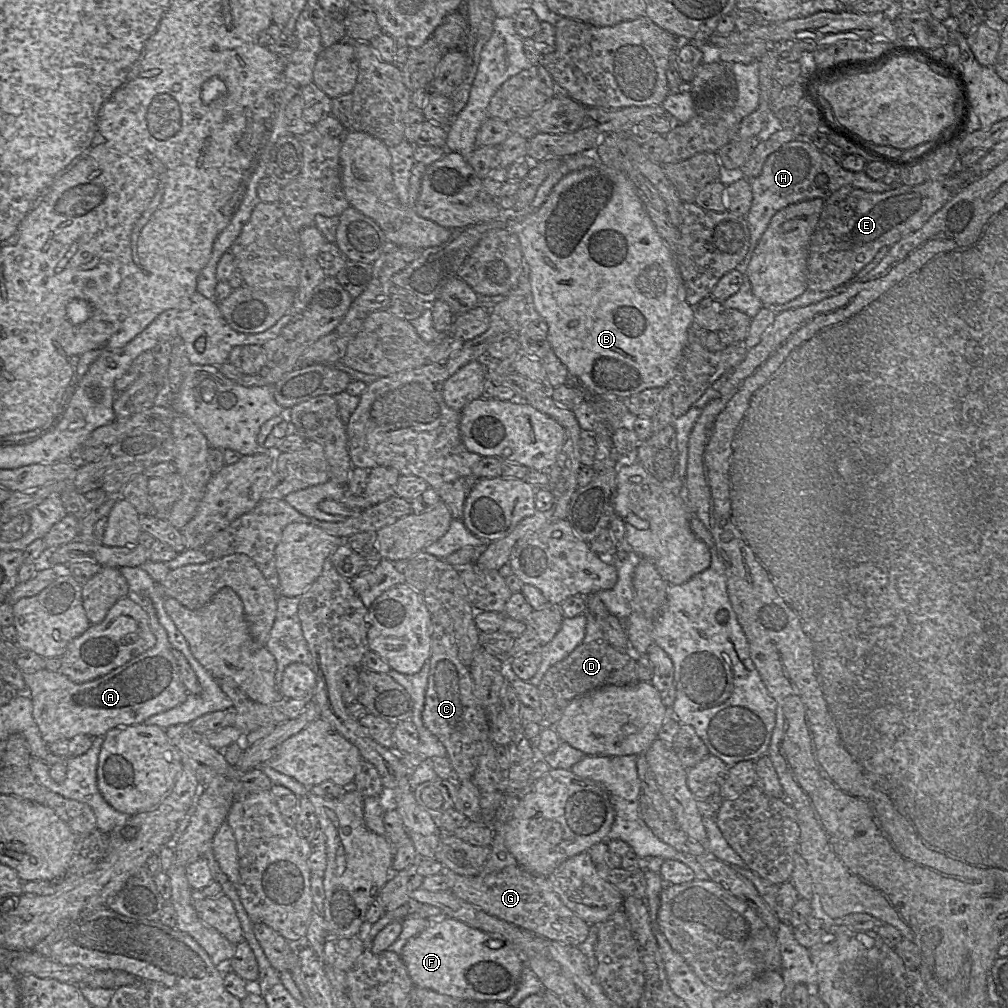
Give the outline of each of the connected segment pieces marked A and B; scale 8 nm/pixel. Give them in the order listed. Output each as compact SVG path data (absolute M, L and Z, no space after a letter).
M143 595L128 596L148 613L151 630L156 636L154 647L107 675L88 682L76 683L63 673L47 668L24 674L26 691L33 702L33 718L47 745L77 735L101 737L115 728L144 723L148 718L182 704L190 694L151 599Z
M602 163L568 173L554 186L540 208L525 217L511 218L507 221L505 230L516 234L519 238L534 307L548 325L547 340L553 353L564 364L569 374L579 379L588 394L628 398L645 389L668 386L682 358L689 328L694 319L694 307L686 300L686 287L675 255L658 234L646 212L640 191L625 173Z

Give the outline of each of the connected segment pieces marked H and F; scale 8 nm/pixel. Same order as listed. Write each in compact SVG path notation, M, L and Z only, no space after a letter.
M794 140L781 146L767 158L761 174L750 182L752 204L746 215L750 245L744 260L736 267L743 275L743 283L734 295L723 301L725 307L737 309L750 318L755 317L764 304L752 292L747 275L748 265L762 234L778 211L806 200L815 198L826 200L843 186L853 186L871 192L884 192L891 189L891 185L870 178L864 171L850 171L843 168L840 162L834 161L816 148L811 140Z
M447 917L430 921L430 926L412 938L400 956L413 984L461 1000L508 1002L517 992L524 969L524 956L500 934L487 933Z

